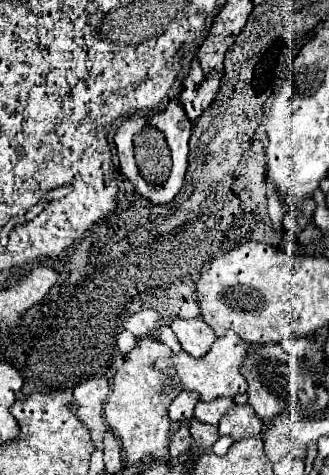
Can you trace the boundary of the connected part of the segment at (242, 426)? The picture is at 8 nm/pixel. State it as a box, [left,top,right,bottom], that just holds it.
[218,405,264,441]

